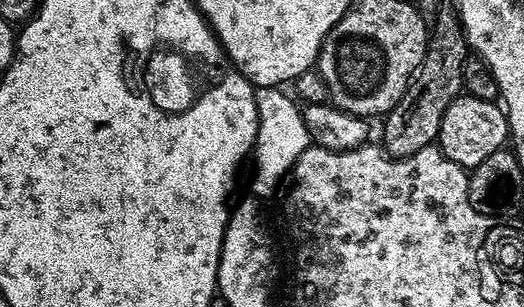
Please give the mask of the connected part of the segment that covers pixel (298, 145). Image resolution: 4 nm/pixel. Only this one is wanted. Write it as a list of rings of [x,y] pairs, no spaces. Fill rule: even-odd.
[[[277,87],[255,88],[255,104],[258,105],[259,125],[253,153],[250,157],[250,167],[252,163],[253,169],[250,187],[253,191],[251,191],[251,194],[260,199],[270,196],[275,191],[278,183],[280,182],[281,184],[291,172],[292,167],[296,164],[297,158],[300,157],[312,143],[309,133],[306,132],[303,112],[299,104],[290,95],[288,97],[283,91],[285,90]]]

